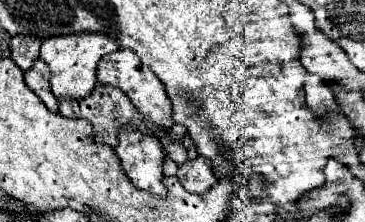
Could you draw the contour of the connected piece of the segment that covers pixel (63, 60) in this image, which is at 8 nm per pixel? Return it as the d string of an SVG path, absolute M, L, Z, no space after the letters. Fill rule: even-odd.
M80 32L80 34L68 34L68 36L52 36L44 38L40 48L40 58L50 68L50 88L56 98L82 98L90 94L90 90L96 86L96 64L102 56L116 52L118 40L106 38L98 32Z

